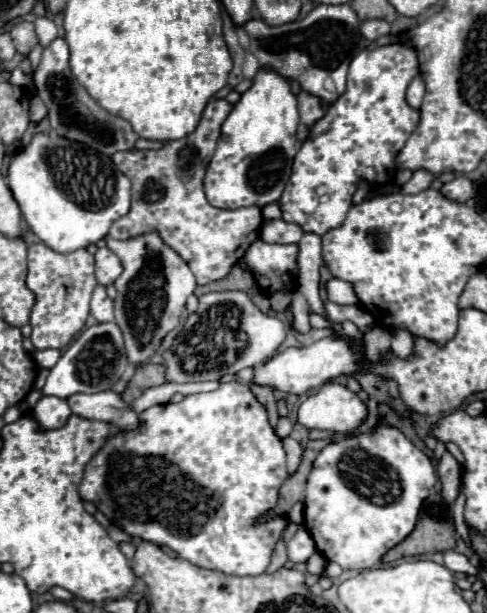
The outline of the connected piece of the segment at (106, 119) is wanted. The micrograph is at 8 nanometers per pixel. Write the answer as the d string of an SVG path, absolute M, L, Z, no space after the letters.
M56 37L48 47L44 47L40 65L34 71L34 85L36 85L36 93L48 107L48 121L58 135L72 141L86 143L92 149L98 149L100 153L106 153L110 157L118 151L136 149L134 143L138 135L134 133L130 123L102 109L72 75L68 67L68 45L62 37Z

